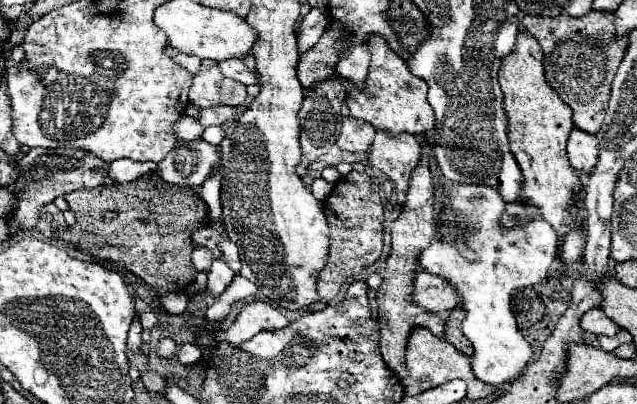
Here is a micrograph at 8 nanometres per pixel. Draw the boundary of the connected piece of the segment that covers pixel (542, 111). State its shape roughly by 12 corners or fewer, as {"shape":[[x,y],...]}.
{"shape":[[524,30],[498,82],[522,202],[562,240],[574,224],[572,108]]}

